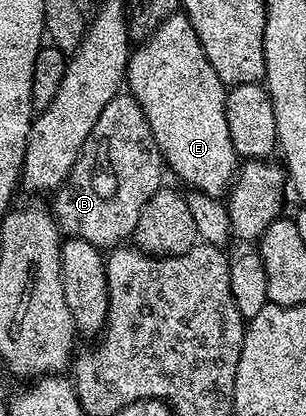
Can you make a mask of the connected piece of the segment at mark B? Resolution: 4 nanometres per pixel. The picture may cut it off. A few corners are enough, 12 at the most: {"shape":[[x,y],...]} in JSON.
{"shape":[[129,92],[108,100],[53,195],[67,235],[133,235],[163,185]]}

